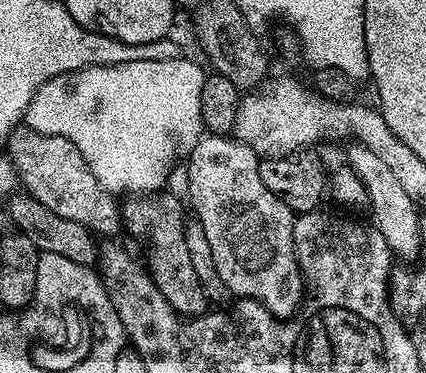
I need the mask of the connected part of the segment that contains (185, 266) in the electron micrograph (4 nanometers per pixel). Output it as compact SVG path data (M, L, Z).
M132 196L122 206L122 226L136 238L148 241L146 269L152 275L161 299L170 304L176 313L186 318L198 318L209 309L210 303L190 260L186 248L184 227L186 217L180 210L167 210L156 196Z

